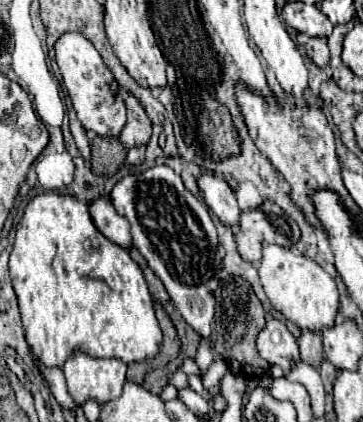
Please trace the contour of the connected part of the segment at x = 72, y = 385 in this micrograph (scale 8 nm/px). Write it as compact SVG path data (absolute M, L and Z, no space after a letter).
M83 353L67 359L63 373L69 395L77 405L93 399L99 405L117 399L123 393L127 365L119 359L93 359Z

